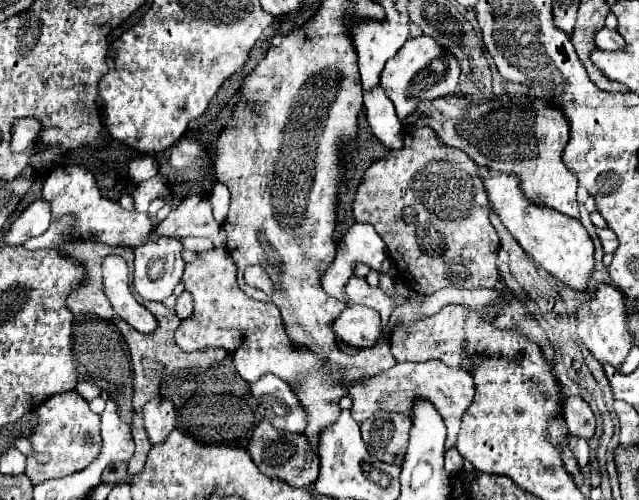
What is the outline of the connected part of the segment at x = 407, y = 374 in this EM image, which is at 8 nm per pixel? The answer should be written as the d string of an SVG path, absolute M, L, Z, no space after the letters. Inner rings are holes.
M429 360L429 362L421 362L421 364L407 362L407 364L395 364L391 370L381 372L377 376L357 380L353 386L349 386L347 396L353 400L351 416L357 422L363 422L379 412L397 412L397 414L411 418L417 398L431 402L445 422L445 428L447 428L445 450L449 450L455 446L457 432L461 426L461 416L475 396L475 382L473 382L471 370L465 366L449 368L439 360Z

